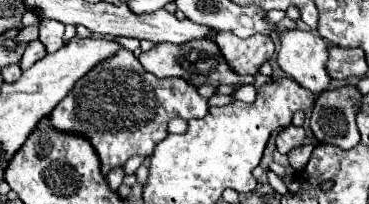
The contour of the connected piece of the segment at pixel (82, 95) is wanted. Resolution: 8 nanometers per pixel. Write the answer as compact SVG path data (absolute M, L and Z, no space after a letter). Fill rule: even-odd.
M118 50L118 54L106 58L104 62L98 62L88 74L84 74L78 84L70 90L70 94L52 110L50 122L54 128L62 132L76 132L86 134L90 138L92 146L96 148L100 162L102 162L102 174L106 176L114 166L124 164L130 156L150 156L156 148L156 144L168 136L166 124L174 116L198 116L202 118L208 112L208 98L202 98L198 94L196 86L190 86L182 78L154 78L154 74L148 74L142 70L142 64L136 60L136 56L130 50Z

